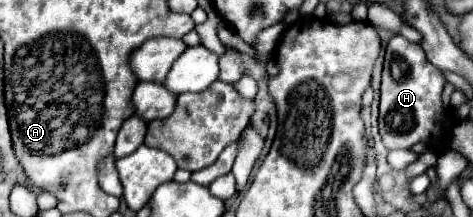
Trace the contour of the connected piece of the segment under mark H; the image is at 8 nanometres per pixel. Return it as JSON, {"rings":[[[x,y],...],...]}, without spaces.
{"rings":[[[393,36],[385,50],[385,66],[383,66],[383,82],[381,82],[381,106],[379,106],[379,134],[383,144],[389,150],[401,148],[401,144],[417,144],[427,142],[433,144],[433,150],[443,150],[449,144],[449,134],[455,120],[447,114],[449,122],[435,124],[435,120],[443,118],[441,92],[443,92],[443,72],[427,62],[425,52],[419,44],[405,40],[403,36]]]}

